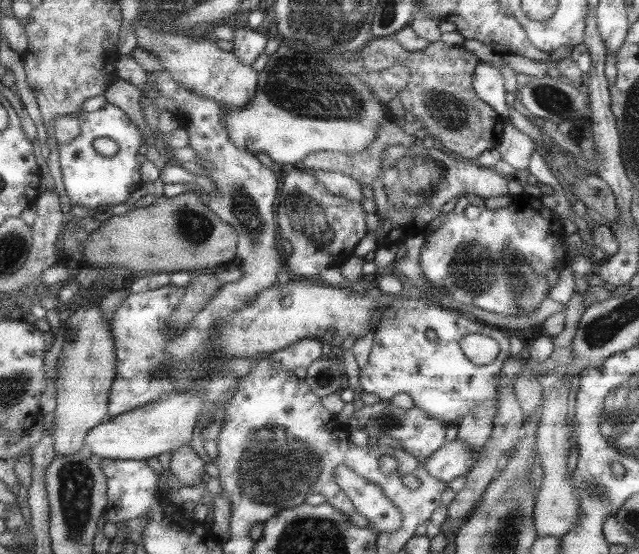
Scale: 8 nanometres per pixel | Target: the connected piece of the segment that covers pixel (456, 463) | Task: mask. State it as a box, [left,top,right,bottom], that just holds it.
[423,437,479,483]

